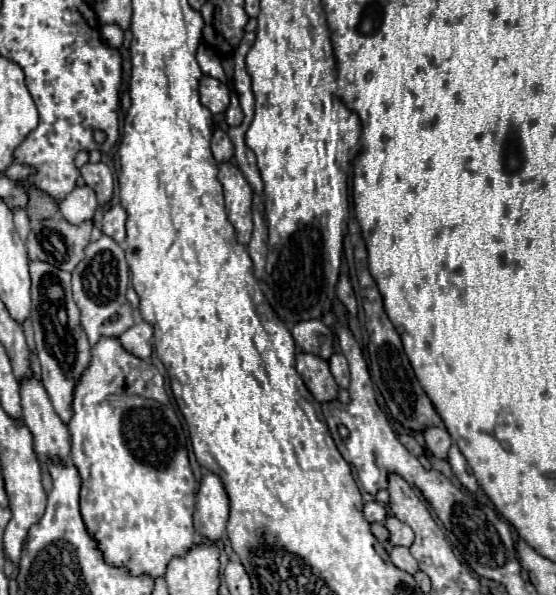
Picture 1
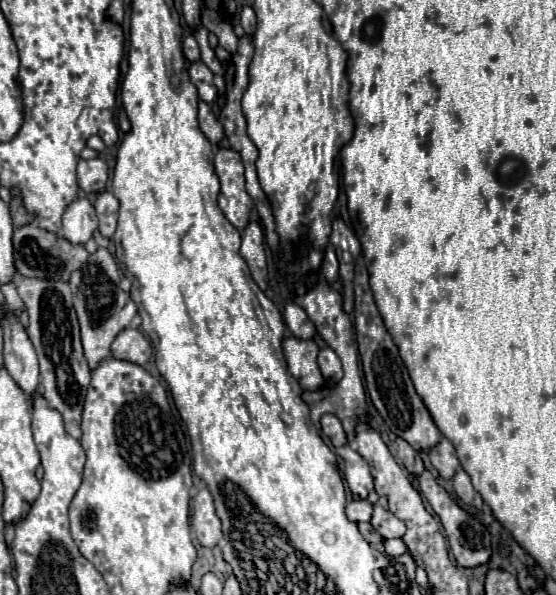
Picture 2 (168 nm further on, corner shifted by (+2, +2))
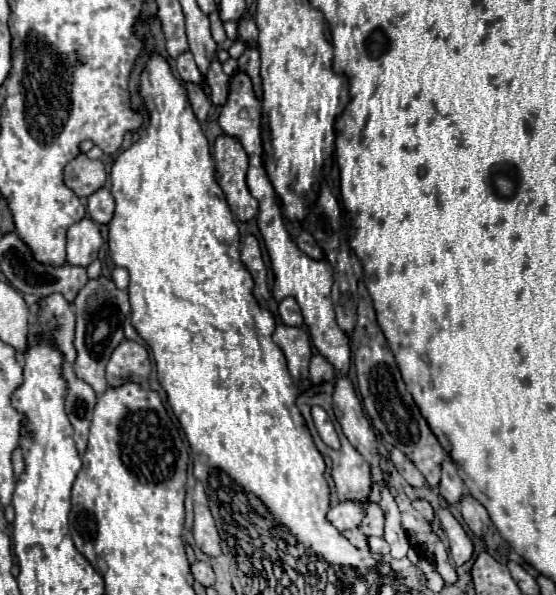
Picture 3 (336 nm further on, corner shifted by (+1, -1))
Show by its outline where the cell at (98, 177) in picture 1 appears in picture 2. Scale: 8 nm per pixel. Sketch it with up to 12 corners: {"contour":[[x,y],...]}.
{"contour":[[100,158],[80,160],[78,186],[98,194],[108,180],[108,166]]}

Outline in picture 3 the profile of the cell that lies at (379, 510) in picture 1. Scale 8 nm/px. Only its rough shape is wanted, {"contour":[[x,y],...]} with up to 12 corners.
{"contour":[[343,501],[327,519],[339,531],[359,527],[365,503]]}

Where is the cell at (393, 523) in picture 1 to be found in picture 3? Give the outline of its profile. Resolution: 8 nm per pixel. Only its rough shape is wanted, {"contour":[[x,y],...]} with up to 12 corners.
{"contour":[[367,503],[359,531],[367,537],[383,535],[381,507]]}

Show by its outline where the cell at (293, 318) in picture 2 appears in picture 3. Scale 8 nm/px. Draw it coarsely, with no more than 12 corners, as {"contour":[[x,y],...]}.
{"contour":[[293,297],[279,303],[285,325],[303,325],[301,309]]}

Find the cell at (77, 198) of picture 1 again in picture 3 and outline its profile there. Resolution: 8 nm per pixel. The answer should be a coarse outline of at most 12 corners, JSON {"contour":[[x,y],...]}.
{"contour":[[93,219],[67,231],[67,263],[87,267],[103,245]]}

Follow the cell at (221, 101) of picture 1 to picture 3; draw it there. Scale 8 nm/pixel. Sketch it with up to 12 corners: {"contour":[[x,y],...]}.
{"contour":[[181,53],[177,59],[179,75],[185,83],[205,85],[193,55]]}

